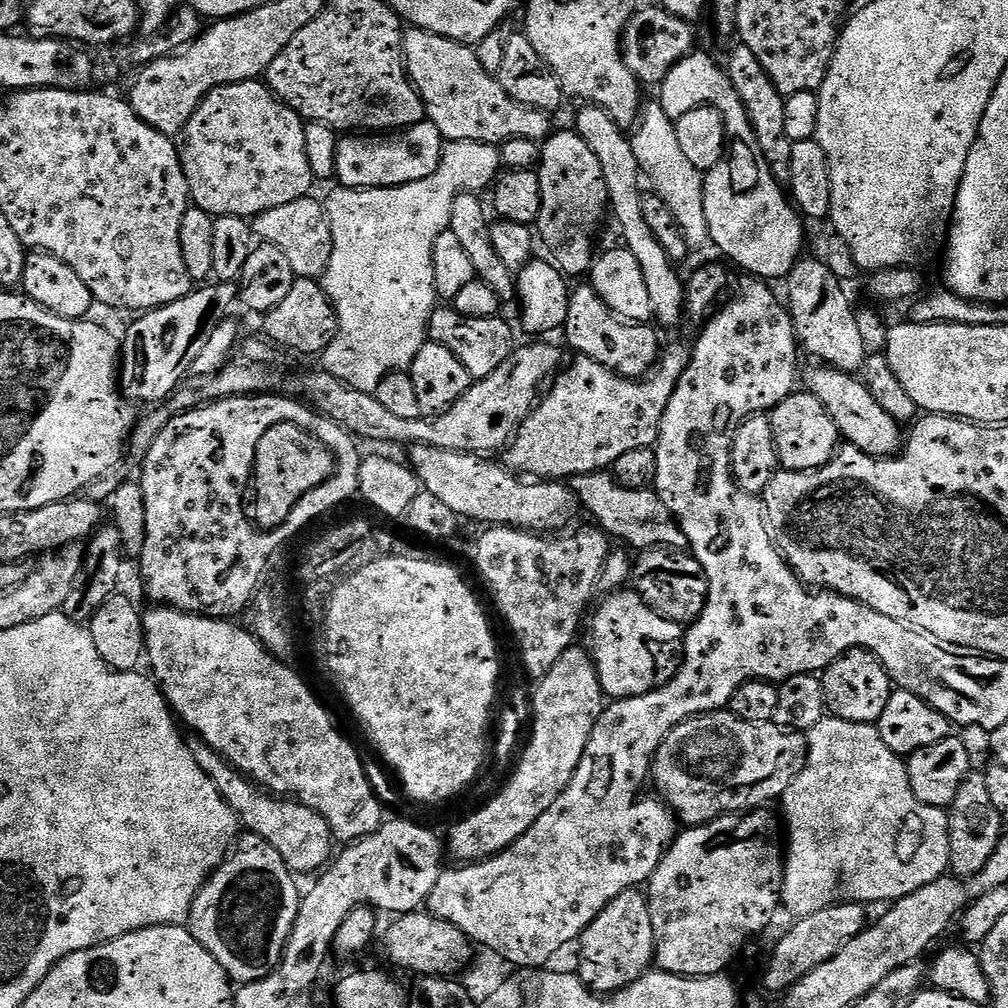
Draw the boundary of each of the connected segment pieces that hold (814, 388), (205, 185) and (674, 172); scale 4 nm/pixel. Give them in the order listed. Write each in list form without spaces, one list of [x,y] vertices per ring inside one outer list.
[[[816,366],[808,376],[806,388],[814,394],[814,398],[818,398],[818,402],[822,402],[822,406],[826,406],[830,418],[834,418],[838,426],[841,437],[851,447],[881,458],[897,455],[901,451],[902,426],[897,420],[890,418],[890,414],[886,414],[882,406],[878,406],[874,394],[870,394],[863,379],[837,368]]]
[[[259,79],[238,82],[237,84],[227,84],[221,88],[216,88],[210,94],[204,96],[204,100],[194,110],[190,122],[186,122],[184,131],[178,137],[178,147],[180,149],[180,161],[186,174],[188,183],[188,194],[191,203],[197,208],[206,210],[212,217],[218,216],[242,216],[251,218],[262,214],[266,210],[274,210],[274,206],[286,206],[286,202],[301,200],[303,196],[309,195],[313,190],[314,177],[310,170],[310,162],[306,162],[306,134],[304,133],[305,121],[290,106],[283,104],[274,93],[269,90],[267,83]]]
[[[659,103],[645,107],[642,119],[635,129],[636,136],[631,137],[634,158],[638,158],[643,175],[652,179],[651,187],[670,206],[674,218],[678,218],[678,226],[682,226],[682,234],[686,238],[689,249],[696,250],[709,243],[706,226],[706,206],[704,205],[705,173],[698,170],[682,154],[682,146],[678,146],[678,134],[674,121],[660,109]]]

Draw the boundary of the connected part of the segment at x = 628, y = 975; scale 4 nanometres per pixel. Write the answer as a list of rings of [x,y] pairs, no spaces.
[[[631,888],[618,898],[614,898],[586,926],[580,935],[578,949],[580,948],[580,968],[578,975],[580,981],[597,994],[611,994],[638,982],[645,972],[653,967],[656,955],[656,935],[654,922],[650,922],[650,906],[648,897],[640,888]]]

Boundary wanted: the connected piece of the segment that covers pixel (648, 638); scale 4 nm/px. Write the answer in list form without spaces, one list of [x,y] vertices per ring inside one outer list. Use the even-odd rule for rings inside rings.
[[[621,590],[605,595],[603,599],[592,620],[590,651],[604,695],[613,701],[644,696],[658,684],[652,647],[655,644],[679,645],[685,629],[659,616],[635,590]]]

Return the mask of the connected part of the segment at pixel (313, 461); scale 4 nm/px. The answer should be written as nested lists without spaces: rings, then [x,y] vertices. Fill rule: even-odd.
[[[293,421],[275,424],[256,447],[252,483],[254,500],[250,502],[253,523],[261,531],[281,527],[300,498],[323,484],[334,472],[335,456],[324,443],[297,427]]]

